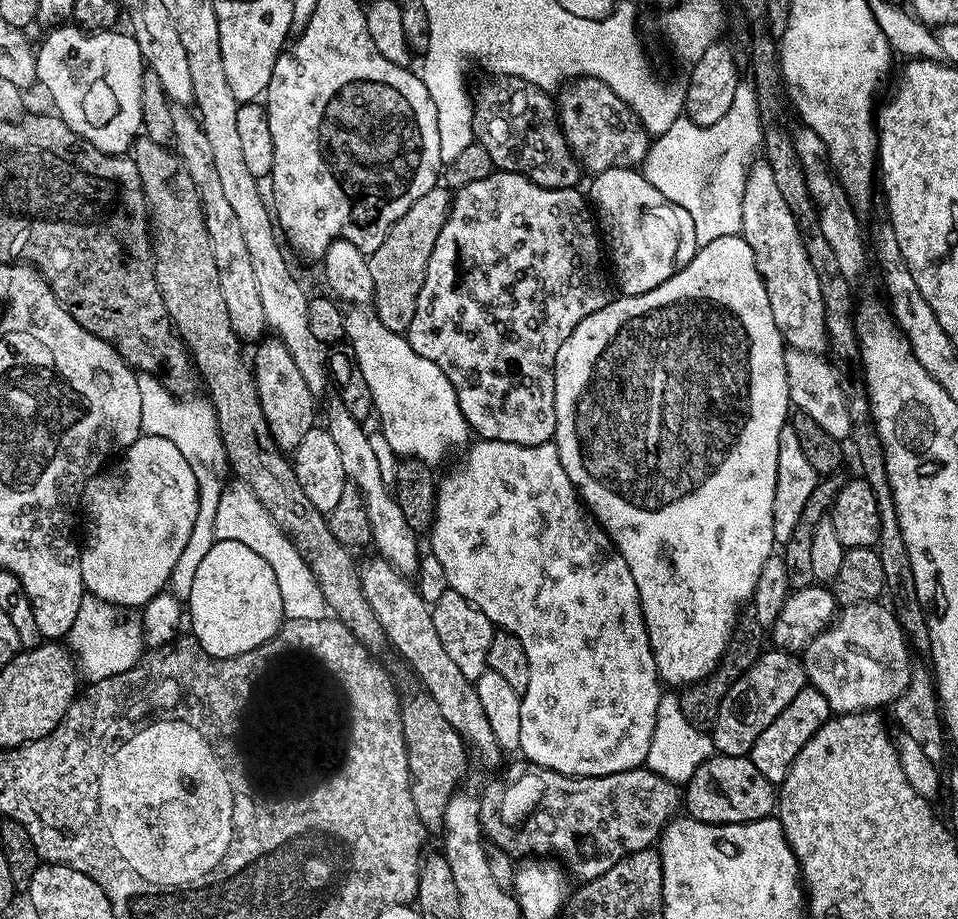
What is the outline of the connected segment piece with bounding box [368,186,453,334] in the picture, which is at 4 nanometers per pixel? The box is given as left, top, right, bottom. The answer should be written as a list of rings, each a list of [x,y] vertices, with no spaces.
[[[444,186],[434,187],[427,194],[422,194],[422,198],[418,198],[418,202],[414,202],[414,206],[410,206],[410,210],[406,210],[394,226],[390,226],[386,238],[382,238],[382,246],[368,256],[370,278],[374,278],[370,304],[386,330],[404,334],[410,322],[414,322],[414,310],[418,310],[418,294],[426,278],[426,266],[448,211],[452,209],[452,197],[453,193]]]

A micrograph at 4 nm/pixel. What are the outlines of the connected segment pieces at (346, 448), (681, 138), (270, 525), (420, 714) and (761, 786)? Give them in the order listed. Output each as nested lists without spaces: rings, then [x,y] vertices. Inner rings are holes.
[[[332,398],[328,404],[328,421],[326,427],[330,438],[334,438],[334,443],[338,445],[338,454],[342,457],[342,470],[348,475],[349,481],[362,494],[362,498],[366,502],[367,517],[370,518],[370,530],[372,531],[372,544],[377,548],[379,555],[386,562],[390,562],[390,566],[394,566],[394,570],[398,570],[401,576],[409,578],[415,577],[420,571],[422,550],[418,541],[418,534],[412,529],[407,516],[402,512],[402,506],[396,501],[393,489],[386,481],[386,473],[382,470],[382,466],[378,466],[378,458],[374,455],[374,450],[370,446],[369,429],[364,429],[365,425],[361,421],[354,418],[354,414],[350,414],[346,410],[346,406],[338,398]]]
[[[741,82],[734,90],[734,102],[714,126],[698,126],[687,118],[678,119],[670,130],[649,143],[642,161],[642,173],[654,189],[670,202],[674,198],[696,198],[696,192],[722,192],[720,196],[738,196],[746,190],[752,151],[762,144],[760,103],[756,101],[753,85]]]
[[[237,479],[227,481],[221,492],[220,503],[216,511],[214,537],[216,540],[242,542],[250,550],[262,556],[270,568],[278,584],[292,584],[292,560],[296,560],[300,552],[293,542],[274,522],[264,506],[257,500],[257,496],[245,483]]]
[[[417,690],[413,696],[404,696],[400,705],[400,717],[404,727],[404,741],[408,751],[408,769],[412,779],[412,797],[414,798],[414,810],[418,810],[418,818],[423,822],[425,829],[429,833],[439,833],[444,826],[444,811],[448,805],[448,799],[457,791],[456,783],[460,780],[460,775],[464,772],[464,763],[468,758],[466,752],[466,741],[442,718],[442,710],[438,710],[438,702],[430,698],[427,692]]]
[[[714,754],[690,777],[682,792],[687,815],[707,824],[745,824],[772,816],[778,804],[778,792],[770,781],[762,778],[758,766],[748,756]]]

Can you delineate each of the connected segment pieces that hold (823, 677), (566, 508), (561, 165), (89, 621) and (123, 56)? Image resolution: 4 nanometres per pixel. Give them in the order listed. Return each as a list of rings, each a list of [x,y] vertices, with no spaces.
[[[868,600],[864,604],[849,604],[836,619],[823,628],[809,644],[804,647],[802,659],[807,683],[826,698],[833,713],[863,712],[883,709],[883,704],[895,705],[899,696],[904,695],[912,677],[914,661],[908,657],[910,645],[904,635],[900,618],[887,603]]]
[[[477,439],[467,445],[466,451],[468,453],[444,477],[439,477],[436,486],[436,513],[430,529],[430,552],[442,564],[449,588],[462,594],[462,598],[469,600],[475,608],[482,610],[482,614],[486,614],[486,618],[490,618],[490,622],[499,631],[518,638],[522,642],[522,650],[526,650],[526,658],[530,662],[530,682],[520,698],[520,752],[523,759],[567,776],[605,776],[645,767],[650,754],[650,742],[654,738],[662,681],[656,669],[654,654],[650,650],[650,638],[646,622],[642,618],[638,586],[634,586],[634,574],[630,574],[626,558],[622,558],[595,516],[584,507],[566,470],[562,470],[562,458],[558,458],[555,443],[518,446],[514,442]]]
[[[519,76],[492,79],[496,80],[482,85],[477,92],[475,89],[472,96],[472,135],[475,143],[486,146],[486,154],[490,154],[493,169],[525,176],[527,180],[543,188],[576,188],[582,165],[568,147],[564,131],[560,129],[558,108],[553,97],[551,100],[545,89],[521,80]]]
[[[88,594],[85,595],[82,606],[78,606],[78,618],[74,618],[74,626],[70,626],[66,644],[81,677],[89,676],[87,679],[92,682],[110,678],[114,674],[135,668],[140,663],[146,648],[144,621],[133,609]]]
[[[56,26],[36,48],[36,78],[48,91],[55,115],[86,142],[106,154],[123,156],[141,135],[142,82],[146,75],[138,42],[127,31],[87,33],[75,26]]]

